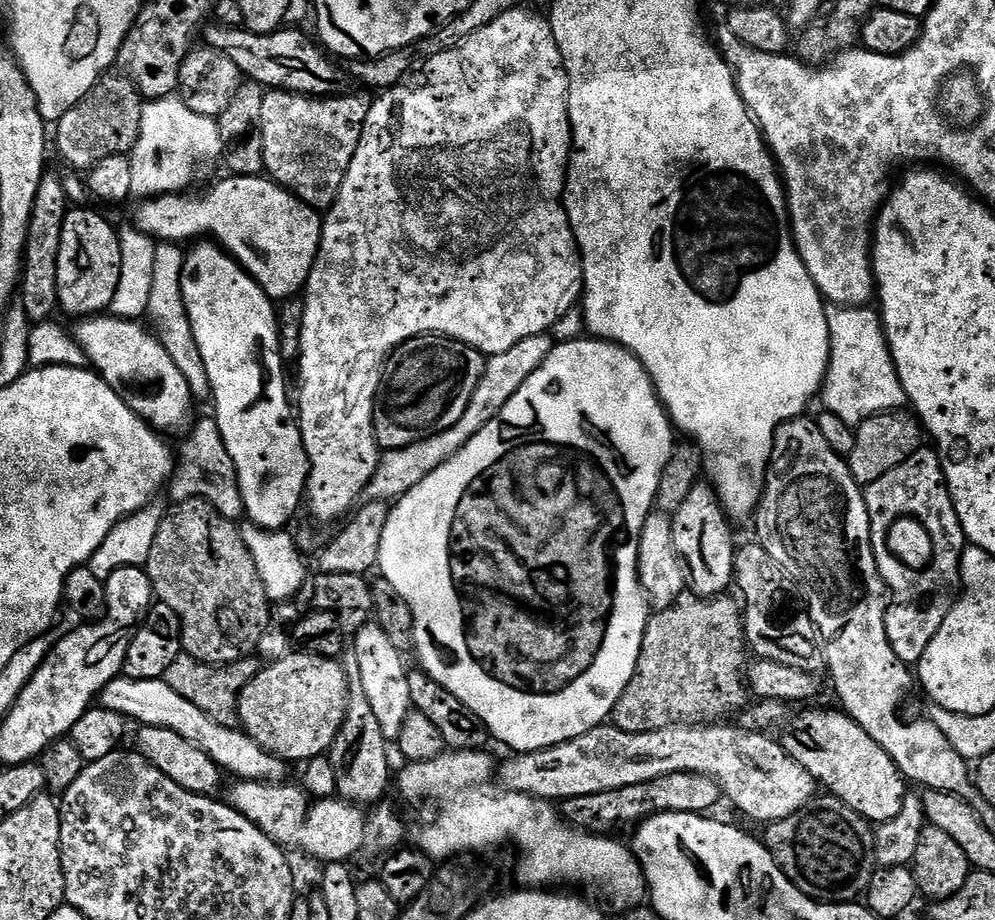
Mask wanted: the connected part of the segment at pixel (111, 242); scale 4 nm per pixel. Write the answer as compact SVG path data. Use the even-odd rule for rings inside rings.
M73 207L62 226L62 246L58 250L59 307L75 318L103 313L112 304L116 291L122 288L122 250L117 229L91 207Z

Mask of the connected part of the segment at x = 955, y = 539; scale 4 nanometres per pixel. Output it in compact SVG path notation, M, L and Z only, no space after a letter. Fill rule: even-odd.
M921 447L919 452L915 452L902 466L894 466L878 482L867 485L863 489L864 501L870 514L870 534L872 535L872 549L874 558L878 566L880 580L884 583L886 593L886 611L884 621L886 622L886 638L890 638L890 646L894 646L894 654L902 658L902 662L909 666L919 665L922 654L926 654L926 646L934 642L934 634L946 622L946 614L952 608L954 597L958 592L960 584L960 559L966 547L964 531L958 522L958 514L954 510L952 496L948 492L948 483L942 470L940 456L931 447ZM899 520L917 520L926 528L926 534L930 534L930 550L932 560L921 572L915 572L906 567L890 550L888 540L890 538L890 528L894 522Z

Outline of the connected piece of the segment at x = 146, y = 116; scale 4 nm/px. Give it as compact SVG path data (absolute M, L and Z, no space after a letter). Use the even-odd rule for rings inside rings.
M179 95L149 100L142 110L142 130L133 146L130 159L130 190L136 198L151 198L180 194L196 176L196 167L207 160L219 161L222 156L222 138L216 120L194 114Z

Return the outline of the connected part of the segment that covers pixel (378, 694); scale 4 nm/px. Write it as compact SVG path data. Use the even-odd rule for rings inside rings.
M368 622L365 628L360 628L356 632L356 641L351 641L351 651L355 652L358 658L358 674L362 682L362 690L366 694L366 698L370 701L370 706L374 709L374 714L379 723L382 734L390 742L395 742L398 734L402 732L402 722L406 720L406 714L413 711L410 702L410 684L408 682L409 665L404 665L401 649L394 646L394 642L390 642L390 638L386 638L386 634L382 634L382 630L374 622Z

